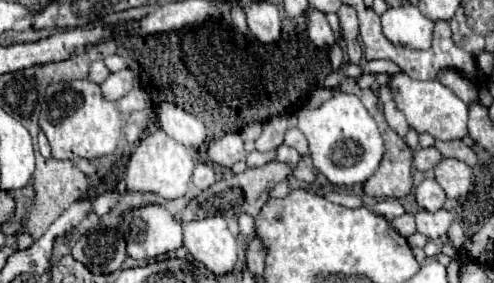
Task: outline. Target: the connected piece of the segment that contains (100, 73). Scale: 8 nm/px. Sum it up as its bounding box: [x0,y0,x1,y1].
[88,60,108,84]

